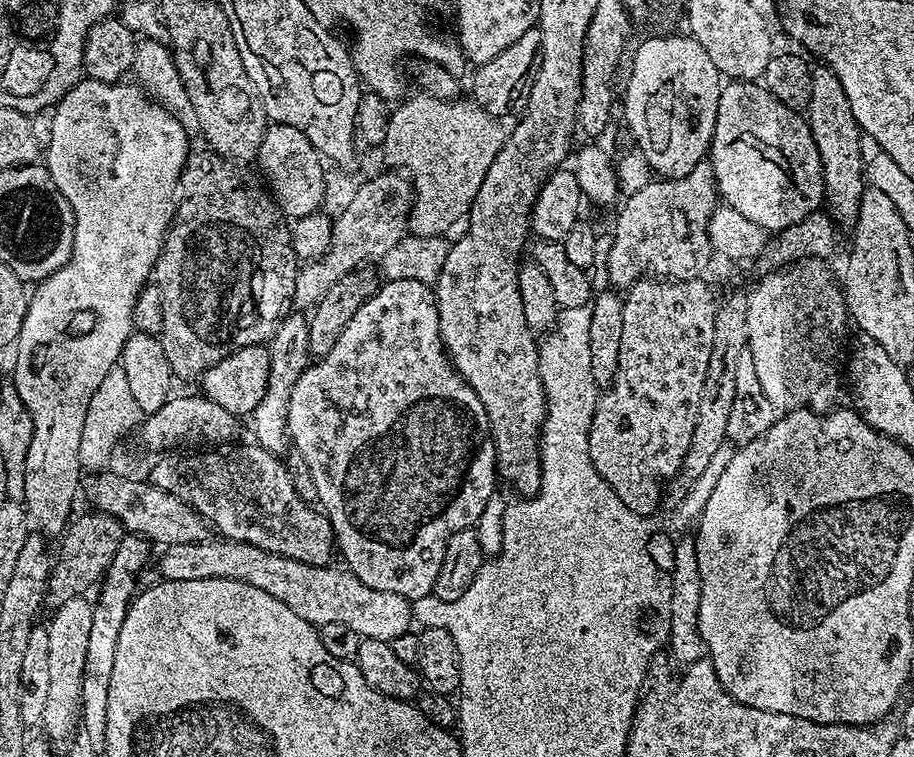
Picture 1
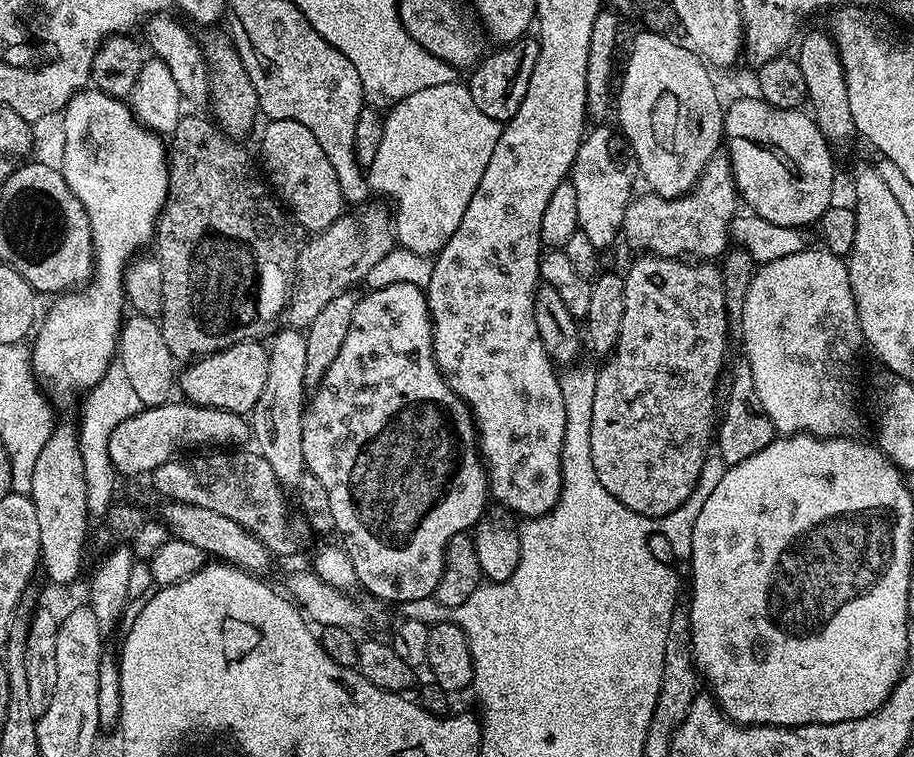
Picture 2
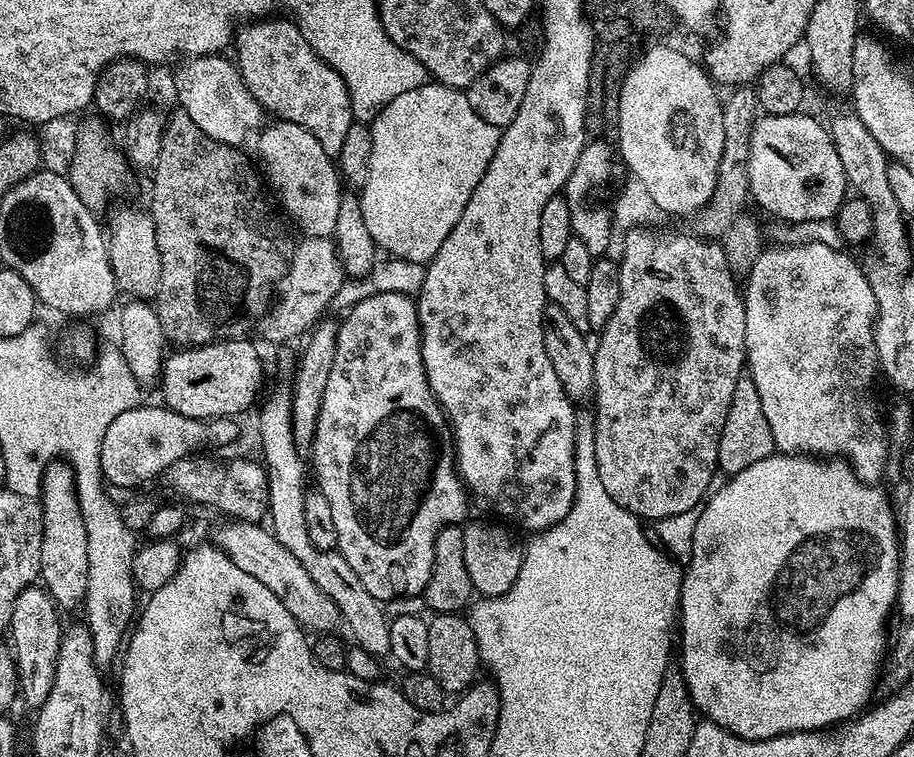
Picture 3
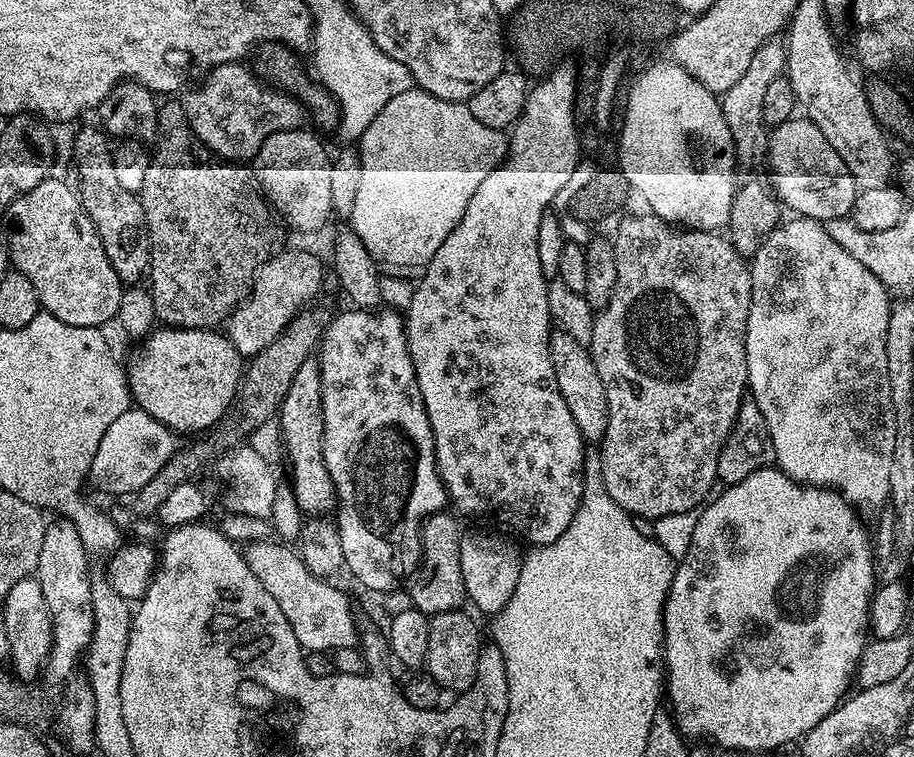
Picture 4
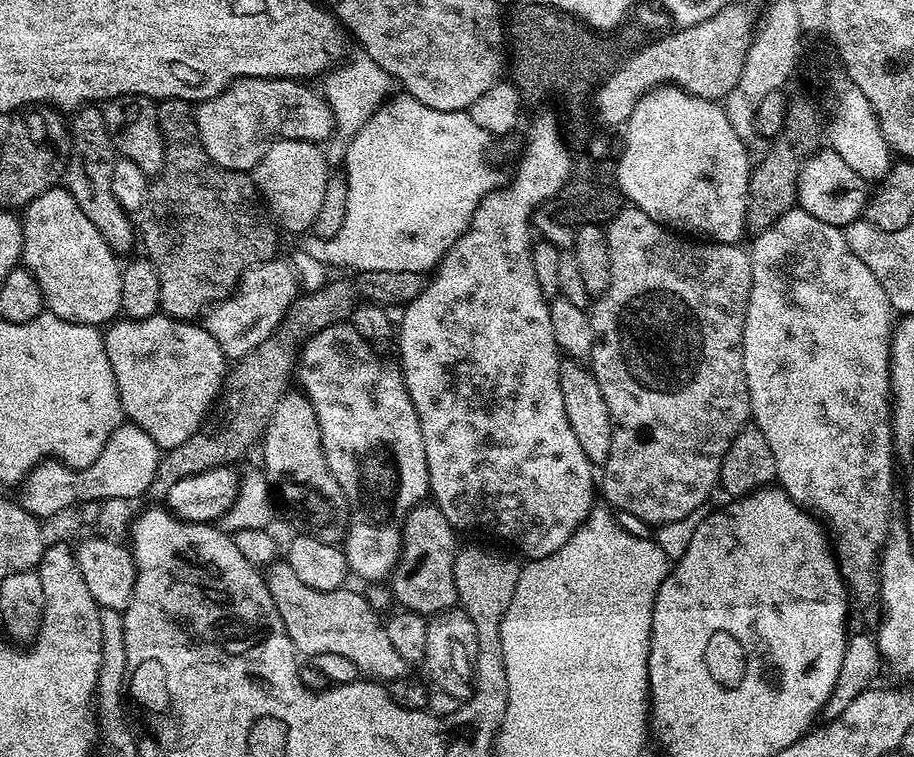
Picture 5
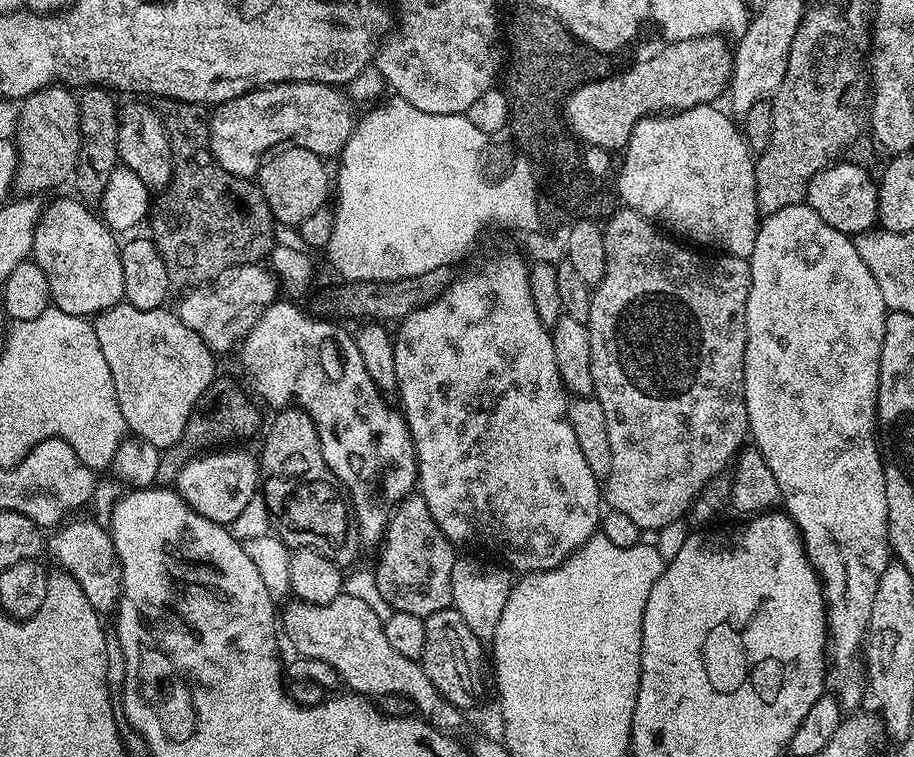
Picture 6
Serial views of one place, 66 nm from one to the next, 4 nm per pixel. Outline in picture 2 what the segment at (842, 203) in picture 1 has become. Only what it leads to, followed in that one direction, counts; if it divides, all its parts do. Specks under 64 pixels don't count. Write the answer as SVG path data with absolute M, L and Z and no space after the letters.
M827 31L808 32L800 44L798 59L802 66L802 74L806 77L806 90L811 115L829 144L839 148L857 139L858 133L854 126L854 114L850 114L850 94L846 90L846 74L836 49L836 42Z

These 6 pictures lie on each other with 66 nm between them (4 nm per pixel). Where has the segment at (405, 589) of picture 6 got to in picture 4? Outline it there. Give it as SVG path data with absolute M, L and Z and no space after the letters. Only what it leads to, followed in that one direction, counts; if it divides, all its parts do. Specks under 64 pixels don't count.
M441 510L429 516L420 529L420 566L412 573L406 591L412 607L430 618L463 609L466 604L460 557L462 527L459 523L461 521L451 511Z

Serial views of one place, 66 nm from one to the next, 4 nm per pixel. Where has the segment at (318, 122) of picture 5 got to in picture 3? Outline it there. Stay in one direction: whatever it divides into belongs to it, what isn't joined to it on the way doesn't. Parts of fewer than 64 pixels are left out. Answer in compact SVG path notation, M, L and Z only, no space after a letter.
M217 54L185 59L184 65L176 72L175 103L184 108L186 114L190 114L190 119L194 126L198 126L198 130L214 138L214 142L244 146L252 135L253 139L261 131L266 113L254 94L250 94L245 86L239 67L226 57L227 55Z

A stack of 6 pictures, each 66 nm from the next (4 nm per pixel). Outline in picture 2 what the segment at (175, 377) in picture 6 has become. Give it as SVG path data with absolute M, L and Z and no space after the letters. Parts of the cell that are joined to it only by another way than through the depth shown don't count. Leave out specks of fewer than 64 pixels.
M244 340L215 352L212 356L201 356L191 361L184 373L178 376L178 388L184 391L185 401L206 407L220 408L241 414L251 413L254 405L262 398L262 390L268 377L268 348L254 340Z

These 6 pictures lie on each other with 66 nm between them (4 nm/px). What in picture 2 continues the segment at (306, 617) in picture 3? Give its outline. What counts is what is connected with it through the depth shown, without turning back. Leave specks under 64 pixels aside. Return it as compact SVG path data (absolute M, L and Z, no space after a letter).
M183 502L165 504L168 505L164 508L162 519L173 537L179 538L182 542L190 542L194 546L198 546L198 550L202 550L205 554L209 554L219 561L229 562L248 573L263 573L262 570L270 559L267 546L254 534L250 534L250 530L238 526L238 522L234 522L234 518L225 518L223 514L218 514L218 510L206 510L206 506L197 504Z

